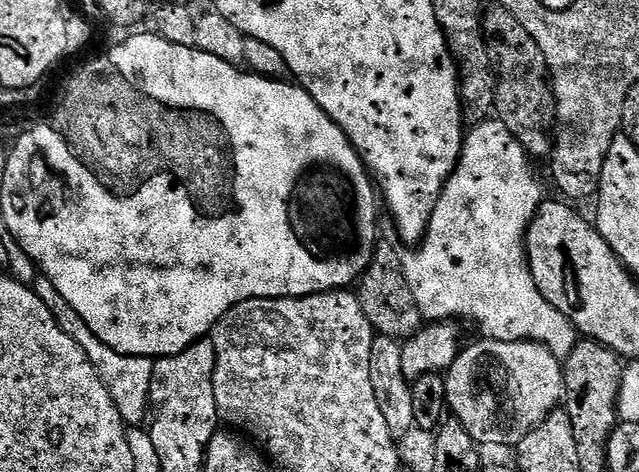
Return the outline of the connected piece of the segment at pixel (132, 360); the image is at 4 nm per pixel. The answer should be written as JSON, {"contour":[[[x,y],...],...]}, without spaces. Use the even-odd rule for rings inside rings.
{"contour":[[[44,287],[44,290],[39,290],[38,296],[56,324],[65,330],[77,345],[83,348],[84,356],[92,362],[98,370],[99,376],[106,382],[106,388],[109,395],[112,396],[112,403],[116,407],[116,414],[119,415],[121,422],[128,427],[140,424],[143,426],[150,413],[148,380],[152,377],[153,362],[147,357],[123,357],[120,353],[114,353],[104,345],[90,339],[89,334],[79,324],[74,323],[64,302],[52,292],[51,288]]]}

